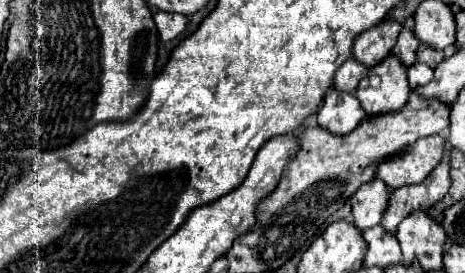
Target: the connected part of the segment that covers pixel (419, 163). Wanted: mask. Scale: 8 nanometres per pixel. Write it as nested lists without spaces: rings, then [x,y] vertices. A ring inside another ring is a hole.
[[[439,135],[423,137],[401,153],[383,161],[377,169],[377,177],[383,179],[391,189],[409,183],[421,183],[441,163],[445,157],[445,147],[447,139]]]

